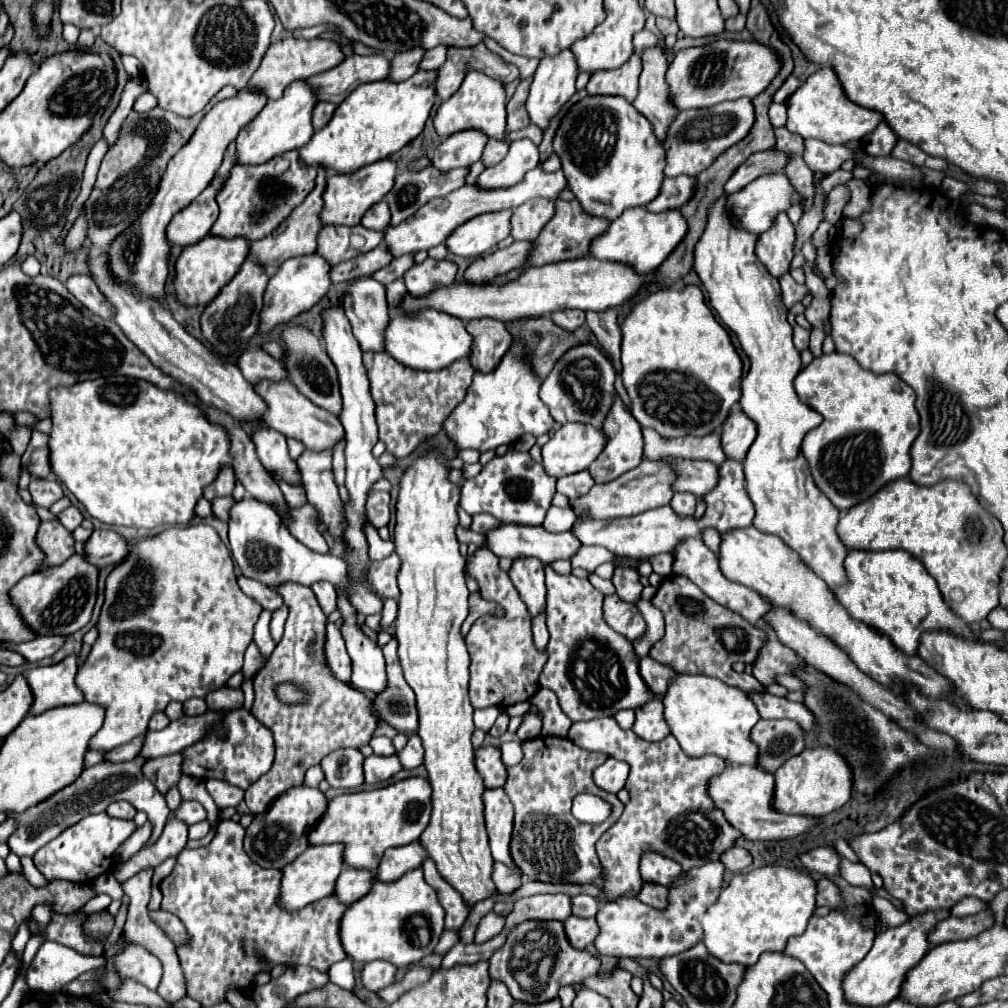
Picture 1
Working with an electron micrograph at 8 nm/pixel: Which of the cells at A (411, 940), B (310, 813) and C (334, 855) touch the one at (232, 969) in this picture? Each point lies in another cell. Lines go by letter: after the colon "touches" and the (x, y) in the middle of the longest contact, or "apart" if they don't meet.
A: touches (339, 933)
B: touches (252, 858)
C: touches (296, 908)

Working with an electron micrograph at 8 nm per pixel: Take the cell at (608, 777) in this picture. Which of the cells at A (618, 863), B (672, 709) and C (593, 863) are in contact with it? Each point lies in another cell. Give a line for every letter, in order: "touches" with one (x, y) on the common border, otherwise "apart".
A: touches (626, 763)
B: apart
C: touches (596, 784)

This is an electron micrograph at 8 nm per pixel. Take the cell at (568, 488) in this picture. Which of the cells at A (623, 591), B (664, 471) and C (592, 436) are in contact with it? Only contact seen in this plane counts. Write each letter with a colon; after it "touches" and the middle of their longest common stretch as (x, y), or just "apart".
A: apart
B: touches (584, 494)
C: touches (572, 474)

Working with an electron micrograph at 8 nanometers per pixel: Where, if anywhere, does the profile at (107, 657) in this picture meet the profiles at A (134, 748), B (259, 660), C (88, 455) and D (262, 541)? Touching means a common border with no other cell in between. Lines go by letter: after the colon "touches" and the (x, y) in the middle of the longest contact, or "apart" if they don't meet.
A: touches (125, 743)
B: touches (244, 654)
C: touches (173, 525)
D: touches (232, 561)

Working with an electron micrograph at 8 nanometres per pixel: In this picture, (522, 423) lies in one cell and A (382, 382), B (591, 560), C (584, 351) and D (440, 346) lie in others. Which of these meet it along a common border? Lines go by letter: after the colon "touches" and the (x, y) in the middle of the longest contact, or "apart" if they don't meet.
A: touches (462, 400)
B: apart
C: touches (546, 405)
D: apart

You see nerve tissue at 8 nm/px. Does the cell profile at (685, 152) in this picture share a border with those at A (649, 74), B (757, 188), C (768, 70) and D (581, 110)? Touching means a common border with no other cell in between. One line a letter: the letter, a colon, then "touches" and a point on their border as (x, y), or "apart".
A: touches (668, 126)
B: apart
C: touches (716, 104)
D: touches (664, 157)

